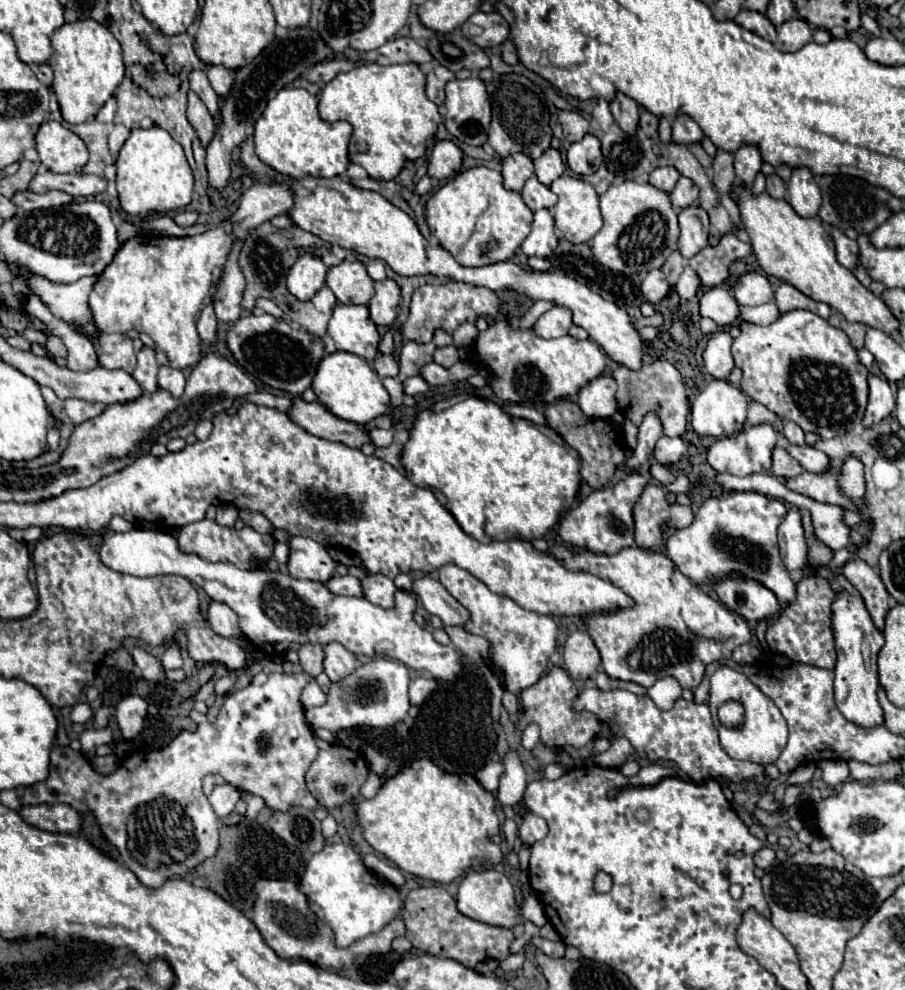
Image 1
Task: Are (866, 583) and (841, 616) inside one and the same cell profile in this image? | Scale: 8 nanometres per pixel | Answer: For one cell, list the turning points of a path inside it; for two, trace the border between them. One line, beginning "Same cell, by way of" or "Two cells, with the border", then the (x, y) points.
Two cells, with the border (842, 573), (861, 592), (866, 608), (876, 628), (883, 631)

